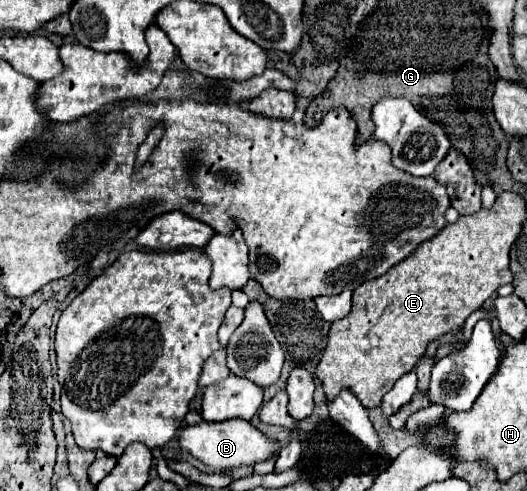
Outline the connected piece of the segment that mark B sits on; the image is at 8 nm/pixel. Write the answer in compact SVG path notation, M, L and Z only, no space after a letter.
M227 419L221 423L201 421L199 425L187 425L179 435L179 445L181 449L189 451L193 457L217 471L231 471L245 465L253 467L261 461L277 457L281 451L281 443L277 439L273 439L267 433L261 433L245 419Z

